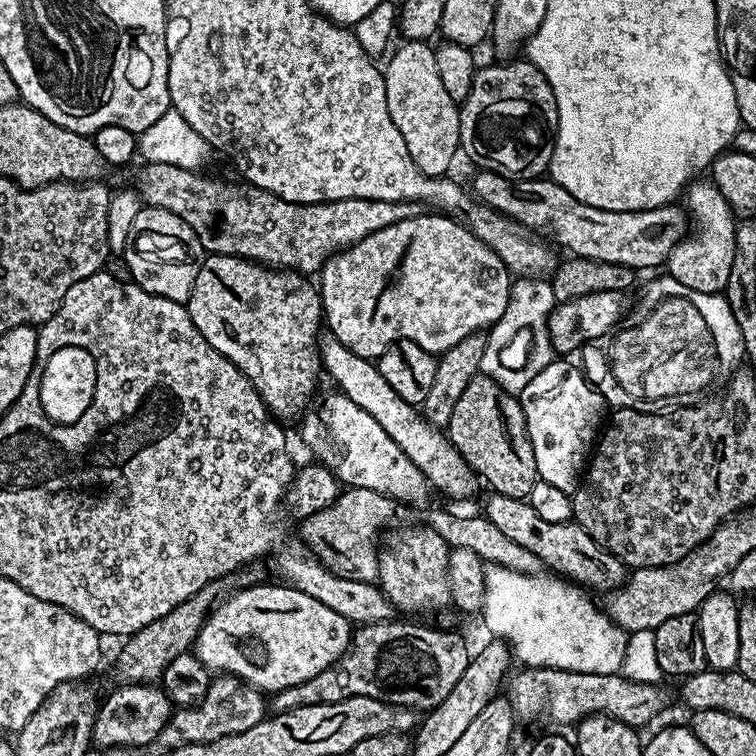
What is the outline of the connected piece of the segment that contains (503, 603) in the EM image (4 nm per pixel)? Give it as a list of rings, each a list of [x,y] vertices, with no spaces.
[[[501,564],[485,567],[486,594],[482,617],[484,624],[511,649],[511,655],[530,668],[560,668],[562,671],[580,671],[582,674],[614,675],[624,667],[626,642],[629,633],[619,628],[607,611],[595,608],[579,587],[551,575],[531,576],[503,568]]]

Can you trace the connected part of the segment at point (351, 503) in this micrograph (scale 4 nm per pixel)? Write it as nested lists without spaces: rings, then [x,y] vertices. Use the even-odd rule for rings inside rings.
[[[347,487],[330,506],[301,521],[303,545],[336,577],[356,583],[375,583],[379,579],[378,534],[397,508],[394,500],[374,490]]]

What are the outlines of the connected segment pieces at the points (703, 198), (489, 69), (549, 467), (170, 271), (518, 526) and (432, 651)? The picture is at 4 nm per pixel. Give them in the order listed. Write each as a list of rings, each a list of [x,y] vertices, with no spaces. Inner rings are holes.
[[[711,179],[693,180],[686,189],[687,196],[692,203],[690,231],[670,250],[666,261],[667,275],[674,277],[678,282],[682,282],[682,286],[698,294],[723,293],[730,274],[730,266],[734,263],[737,217]]]
[[[527,58],[513,64],[488,64],[477,67],[470,92],[459,105],[460,147],[477,169],[499,172],[511,180],[534,180],[543,177],[556,141],[556,103],[554,92],[540,70]]]
[[[553,359],[541,372],[534,374],[518,393],[518,399],[526,418],[530,446],[534,446],[537,477],[571,494],[580,487],[582,473],[590,460],[590,449],[597,443],[598,425],[605,415],[606,402],[584,379],[581,369],[564,360],[567,359]]]
[[[144,206],[138,218],[134,218],[134,226],[130,226],[130,238],[126,238],[122,259],[128,267],[127,275],[139,288],[187,305],[194,290],[194,278],[198,278],[202,249],[194,230],[190,230],[190,226],[186,226],[178,214]]]
[[[489,495],[489,500],[482,508],[483,515],[487,516],[488,521],[510,542],[518,542],[518,546],[523,546],[525,550],[530,550],[530,554],[538,554],[541,565],[545,569],[551,570],[557,577],[565,578],[573,585],[588,588],[604,588],[611,590],[620,587],[626,579],[626,566],[621,560],[605,552],[582,530],[582,526],[575,522],[563,524],[562,522],[546,522],[538,518],[538,514],[524,500],[515,500],[505,496]]]
[[[377,622],[357,627],[342,659],[322,670],[322,674],[314,674],[314,678],[298,686],[275,693],[270,700],[271,711],[289,712],[304,704],[337,704],[351,696],[374,698],[413,710],[439,707],[460,678],[459,638],[452,632],[439,632],[420,624],[392,623]]]

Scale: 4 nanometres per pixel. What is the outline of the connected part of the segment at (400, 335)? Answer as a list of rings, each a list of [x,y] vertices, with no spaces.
[[[419,214],[414,218],[406,218],[405,220],[394,223],[394,225],[386,226],[366,238],[362,238],[356,244],[351,244],[349,248],[345,248],[344,251],[335,253],[335,255],[327,260],[318,273],[318,291],[322,305],[322,316],[326,321],[327,331],[335,335],[338,342],[348,347],[349,350],[362,357],[362,359],[373,362],[379,361],[380,355],[390,345],[396,344],[400,340],[414,342],[418,346],[422,346],[422,350],[433,354],[444,353],[450,350],[451,347],[458,346],[467,336],[474,336],[491,329],[492,325],[497,324],[502,318],[509,298],[514,295],[514,288],[512,288],[514,280],[509,273],[508,267],[501,262],[498,256],[484,242],[479,240],[474,233],[469,231],[459,220],[453,218],[451,215],[432,215],[436,216]]]

